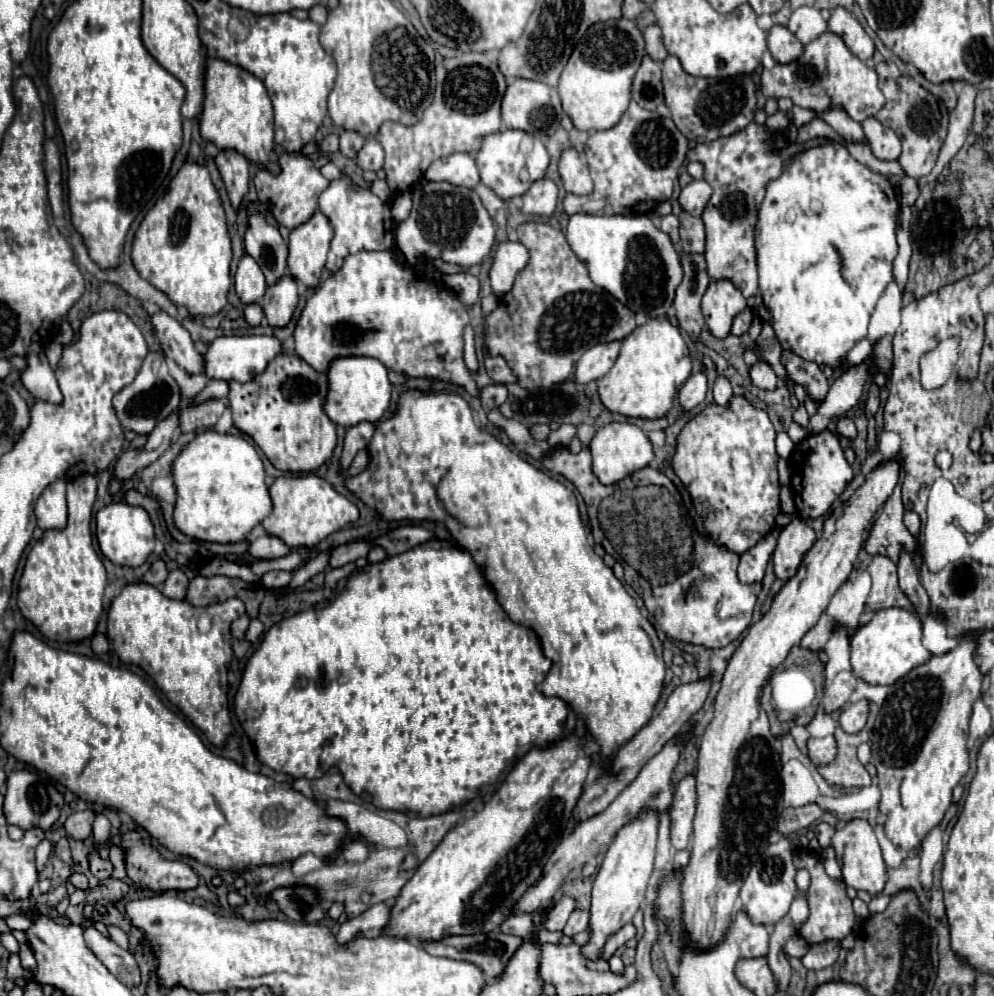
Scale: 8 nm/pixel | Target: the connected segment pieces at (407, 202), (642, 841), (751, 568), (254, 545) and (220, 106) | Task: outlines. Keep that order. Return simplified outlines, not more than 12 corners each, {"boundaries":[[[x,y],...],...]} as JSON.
{"boundaries":[[[409,192],[391,200],[395,222],[405,220],[411,210]],[[641,810],[611,842],[593,882],[591,942],[641,908],[653,870],[659,810]],[[781,526],[749,552],[741,554],[741,584],[763,580]],[[273,536],[249,544],[249,556],[259,560],[287,556],[291,550]],[[207,56],[203,140],[273,164],[261,80]]]}

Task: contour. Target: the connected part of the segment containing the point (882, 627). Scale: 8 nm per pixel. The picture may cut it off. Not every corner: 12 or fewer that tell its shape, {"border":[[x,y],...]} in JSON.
{"border":[[877,610],[851,638],[853,674],[893,684],[929,660],[921,620]]}

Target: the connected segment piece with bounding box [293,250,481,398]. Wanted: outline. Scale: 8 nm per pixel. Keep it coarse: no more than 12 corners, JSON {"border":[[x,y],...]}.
{"border":[[391,250],[351,254],[309,296],[295,352],[373,356],[481,392],[463,302]]}

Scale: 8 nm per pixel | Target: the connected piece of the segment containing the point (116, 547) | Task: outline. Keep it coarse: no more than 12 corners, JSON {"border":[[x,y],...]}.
{"border":[[111,502],[95,516],[105,558],[141,566],[155,546],[149,514]]}

